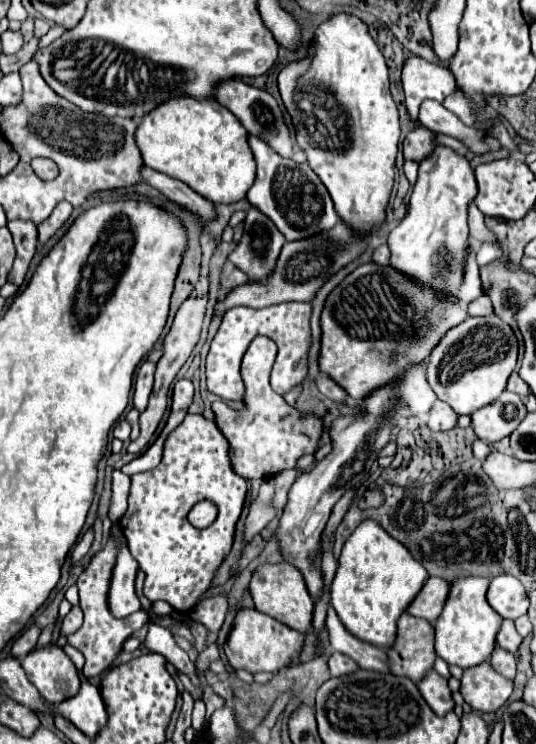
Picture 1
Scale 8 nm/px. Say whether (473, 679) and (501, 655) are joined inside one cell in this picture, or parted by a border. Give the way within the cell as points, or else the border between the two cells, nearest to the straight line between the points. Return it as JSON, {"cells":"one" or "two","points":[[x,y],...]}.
{"cells":"two","points":[[490,661],[490,664],[494,667],[494,670],[499,675],[502,675],[504,678],[513,681]]}

